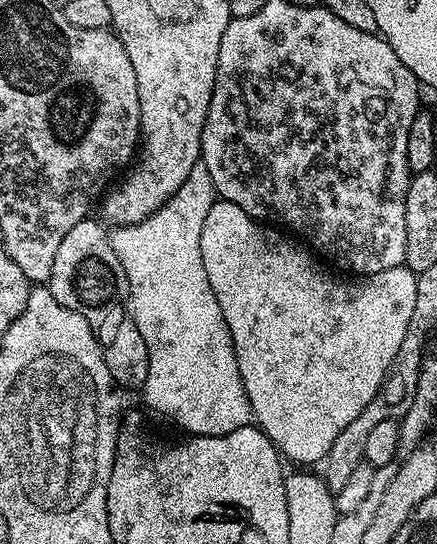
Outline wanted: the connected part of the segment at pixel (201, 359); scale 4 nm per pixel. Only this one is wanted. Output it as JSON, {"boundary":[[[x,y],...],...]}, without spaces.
{"boundary":[[[202,162],[195,164],[193,170],[189,170],[189,178],[185,178],[185,182],[181,182],[181,190],[177,190],[177,194],[173,194],[168,198],[160,208],[153,214],[149,214],[149,218],[138,221],[135,224],[121,224],[110,229],[109,235],[111,238],[111,245],[113,246],[113,254],[117,254],[117,262],[121,262],[121,270],[125,270],[125,278],[127,279],[127,310],[130,312],[133,322],[137,326],[137,330],[141,330],[141,338],[145,338],[145,346],[149,354],[149,374],[145,378],[141,389],[143,400],[155,412],[160,412],[163,416],[168,416],[173,423],[179,428],[184,428],[184,433],[191,436],[224,436],[225,434],[233,434],[233,430],[241,430],[248,427],[252,423],[253,417],[251,414],[251,407],[249,406],[249,398],[245,394],[245,386],[241,382],[241,370],[237,370],[237,354],[233,350],[233,338],[229,334],[229,326],[225,326],[225,314],[221,314],[221,306],[217,306],[217,297],[213,295],[213,286],[209,286],[209,277],[205,274],[205,262],[201,262],[201,226],[205,226],[205,217],[209,214],[209,206],[213,206],[213,202],[217,199],[217,193],[213,182],[209,178],[209,170],[205,170]]]}

